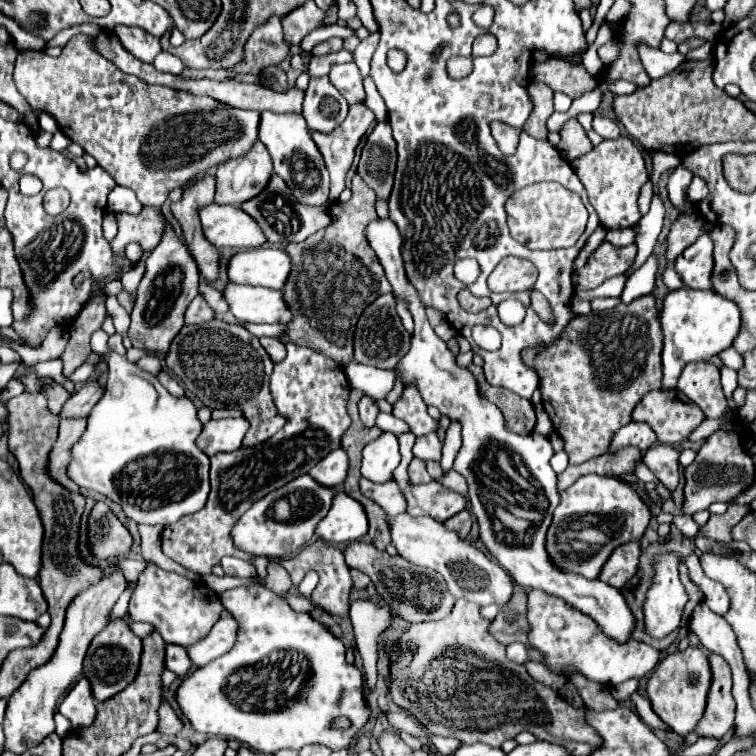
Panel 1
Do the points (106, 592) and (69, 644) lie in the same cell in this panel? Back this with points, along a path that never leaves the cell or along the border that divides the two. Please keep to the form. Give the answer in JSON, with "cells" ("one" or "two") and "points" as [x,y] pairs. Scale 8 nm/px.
{"cells":"one","points":[[79,611]]}

